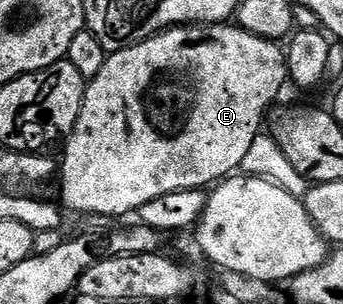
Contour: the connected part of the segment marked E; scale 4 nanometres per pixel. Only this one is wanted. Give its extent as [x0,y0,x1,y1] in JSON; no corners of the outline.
[61,24,288,214]

